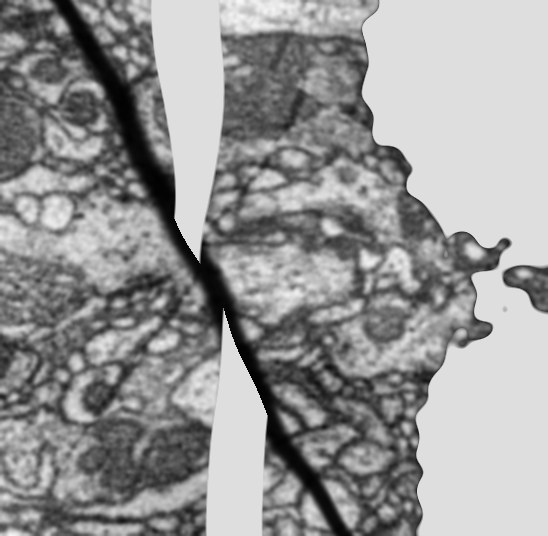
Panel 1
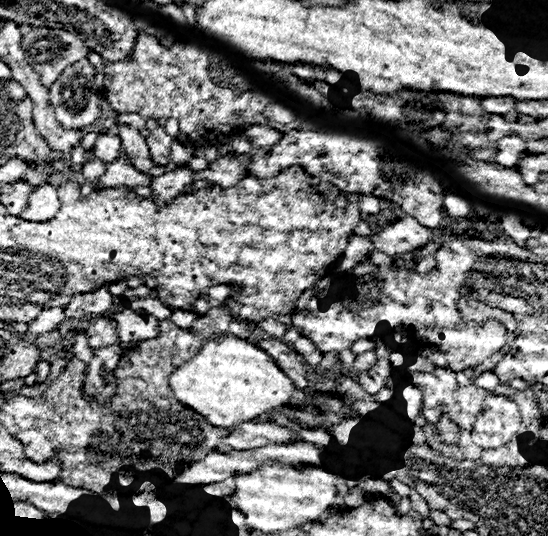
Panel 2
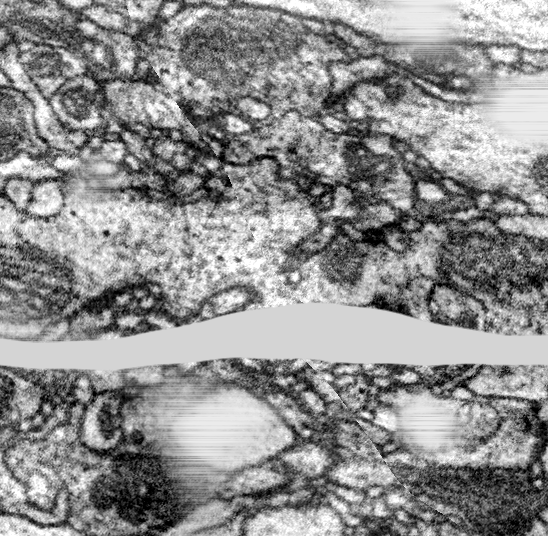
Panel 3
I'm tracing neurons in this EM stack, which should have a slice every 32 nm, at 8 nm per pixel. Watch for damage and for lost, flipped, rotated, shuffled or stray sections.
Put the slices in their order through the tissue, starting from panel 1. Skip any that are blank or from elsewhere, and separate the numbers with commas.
1, 3, 2

